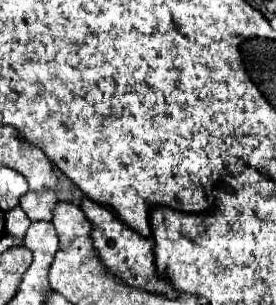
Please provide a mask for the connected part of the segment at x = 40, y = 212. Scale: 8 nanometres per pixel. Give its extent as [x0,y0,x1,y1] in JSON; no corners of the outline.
[20,190,58,222]

